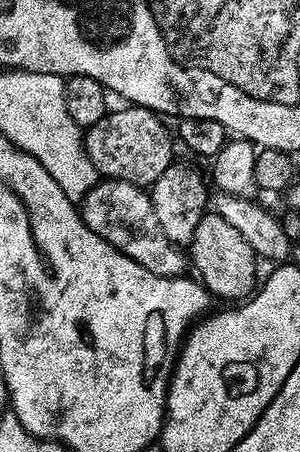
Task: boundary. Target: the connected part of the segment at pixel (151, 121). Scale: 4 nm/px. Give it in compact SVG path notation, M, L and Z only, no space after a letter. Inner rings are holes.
M133 104L123 108L127 109L112 108L101 120L90 125L83 145L100 178L149 187L159 178L161 171L173 163L173 133L167 130L168 122L151 109Z

